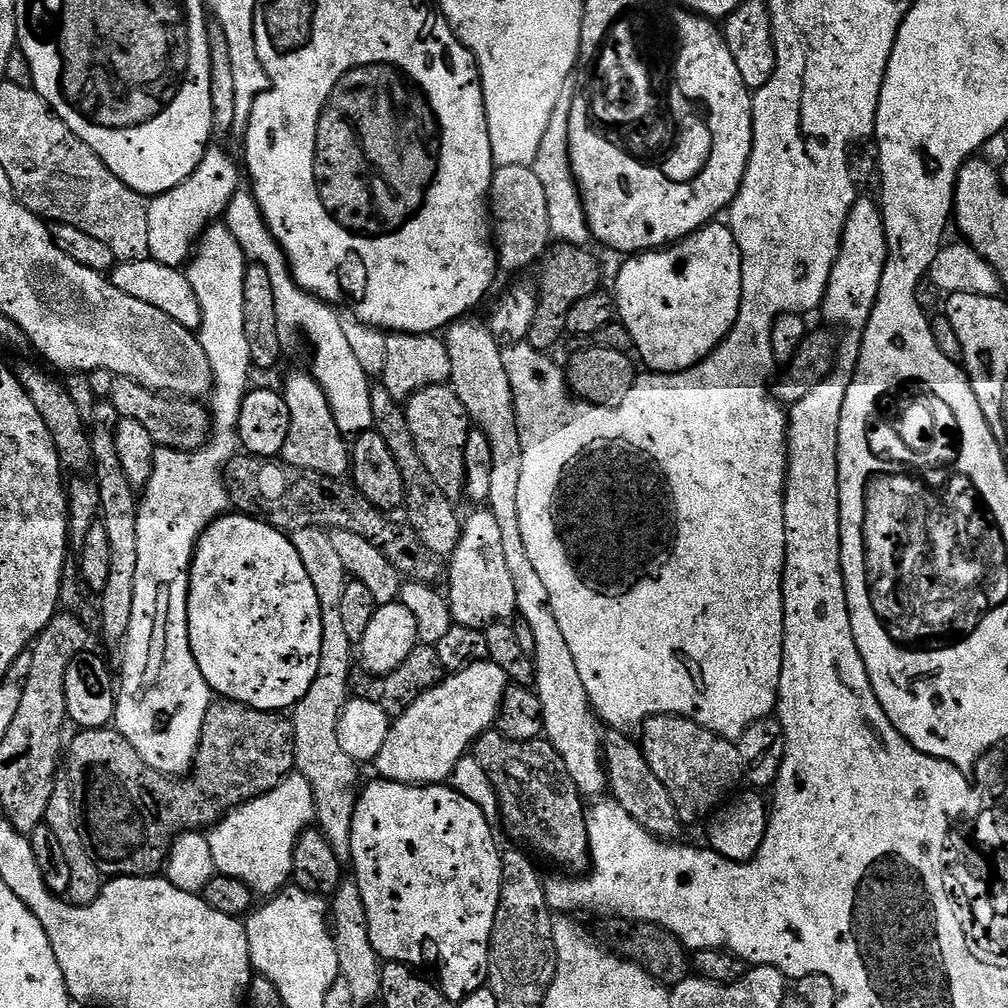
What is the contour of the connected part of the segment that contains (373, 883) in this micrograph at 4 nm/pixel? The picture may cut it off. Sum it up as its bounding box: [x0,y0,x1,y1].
[350,778,502,1002]

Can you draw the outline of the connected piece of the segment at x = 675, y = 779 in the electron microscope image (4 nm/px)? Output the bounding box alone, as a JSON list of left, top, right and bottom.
[642,716,744,825]

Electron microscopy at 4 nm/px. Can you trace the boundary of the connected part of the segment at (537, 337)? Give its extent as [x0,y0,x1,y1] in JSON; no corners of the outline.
[527,243,601,350]

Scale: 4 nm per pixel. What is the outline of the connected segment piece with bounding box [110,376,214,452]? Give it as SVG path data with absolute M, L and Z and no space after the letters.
M125 376L115 377L110 404L117 417L134 419L146 426L146 434L156 444L157 448L173 448L183 452L198 450L207 444L213 435L212 413L203 403L192 398L173 396L167 392L155 392L152 388L142 386Z

